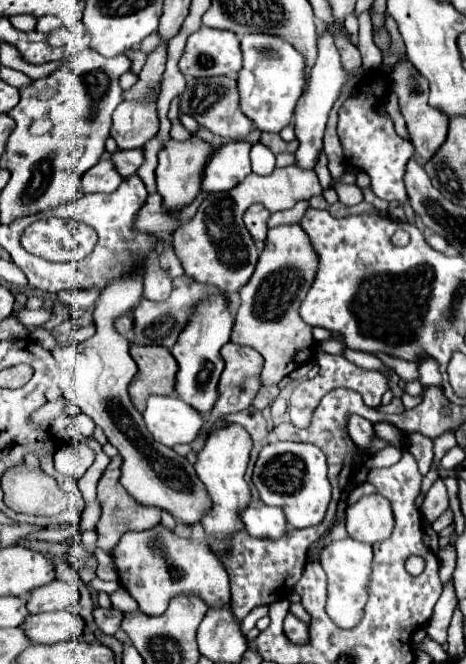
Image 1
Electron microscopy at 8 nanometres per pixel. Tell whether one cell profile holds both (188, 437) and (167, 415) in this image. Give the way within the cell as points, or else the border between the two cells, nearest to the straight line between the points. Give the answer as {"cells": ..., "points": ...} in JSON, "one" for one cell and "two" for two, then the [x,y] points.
{"cells":"one","points":[[170,415]]}

